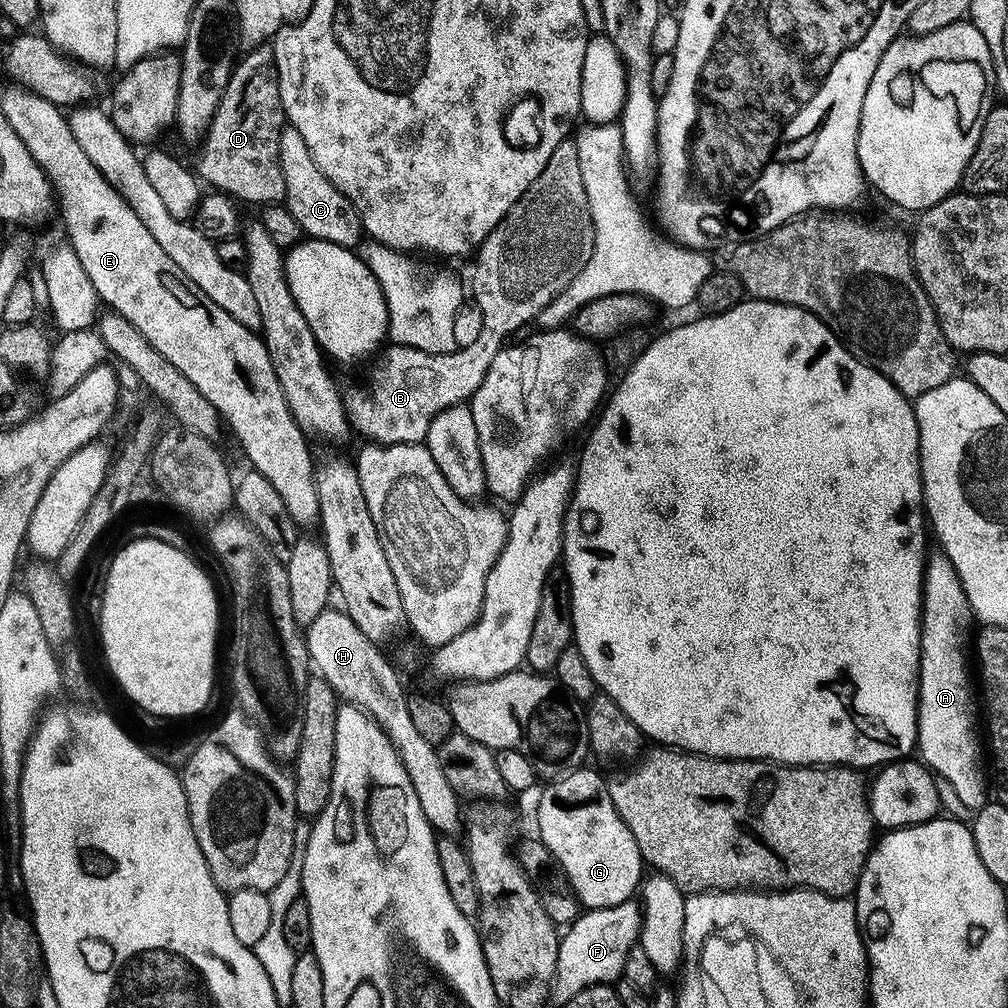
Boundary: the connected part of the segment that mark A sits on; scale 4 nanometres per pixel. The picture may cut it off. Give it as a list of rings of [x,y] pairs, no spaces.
[[[943,554],[929,555],[928,563],[924,565],[924,598],[921,601],[919,718],[916,748],[921,761],[939,779],[944,778],[952,786],[959,802],[970,812],[977,812],[988,803],[988,797],[980,768],[980,752],[970,704],[970,682],[966,670],[966,646],[968,644],[969,647],[972,638],[969,630],[971,624],[974,624],[972,607],[954,566]]]

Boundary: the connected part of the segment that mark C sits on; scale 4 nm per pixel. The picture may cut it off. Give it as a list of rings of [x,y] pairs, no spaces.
[[[291,126],[280,131],[278,138],[278,158],[282,166],[282,182],[284,183],[283,203],[288,212],[294,214],[301,233],[314,240],[334,242],[343,248],[355,249],[362,240],[360,216],[356,207],[318,170],[318,162],[314,162],[314,154],[306,146],[302,134]]]

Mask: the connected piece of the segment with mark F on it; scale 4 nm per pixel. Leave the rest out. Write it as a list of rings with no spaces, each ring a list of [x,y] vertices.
[[[635,899],[622,902],[618,906],[609,908],[589,908],[583,911],[578,918],[567,925],[566,931],[560,936],[560,949],[558,950],[558,962],[556,963],[556,974],[552,980],[550,1000],[556,1006],[563,1006],[574,998],[582,990],[586,990],[595,984],[611,985],[612,980],[620,980],[624,974],[624,967],[628,961],[628,955],[632,949],[637,947],[640,939],[640,928],[642,925],[642,908]]]

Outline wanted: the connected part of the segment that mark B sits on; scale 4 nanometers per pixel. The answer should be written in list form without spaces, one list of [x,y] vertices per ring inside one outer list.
[[[569,138],[564,140],[558,146],[554,146],[554,154],[550,154],[550,162],[546,162],[546,170],[542,170],[542,174],[538,174],[538,178],[534,178],[534,182],[530,186],[530,190],[526,190],[526,194],[522,194],[514,207],[505,214],[502,222],[498,222],[498,226],[494,226],[494,230],[490,230],[490,234],[481,243],[474,253],[476,259],[476,269],[472,272],[472,288],[470,284],[470,292],[474,295],[474,303],[478,306],[478,310],[482,310],[482,330],[478,334],[478,338],[465,348],[457,348],[455,352],[446,354],[430,354],[424,353],[422,350],[407,348],[405,345],[392,344],[385,347],[379,353],[380,361],[372,368],[372,392],[363,392],[362,389],[356,388],[352,393],[346,396],[346,407],[348,410],[348,422],[352,425],[352,431],[358,437],[365,436],[365,441],[373,444],[424,444],[428,439],[428,431],[430,430],[430,422],[442,410],[446,410],[455,404],[463,404],[471,401],[472,395],[478,390],[478,386],[482,386],[482,382],[486,378],[486,370],[490,370],[490,362],[494,362],[494,358],[513,339],[512,336],[519,330],[523,324],[532,324],[536,316],[548,303],[555,297],[560,296],[568,289],[570,282],[574,282],[574,278],[584,266],[586,262],[590,262],[590,254],[594,250],[594,222],[590,218],[590,206],[586,202],[586,186],[582,186],[582,170],[578,166],[578,150],[576,149],[575,139]]]

